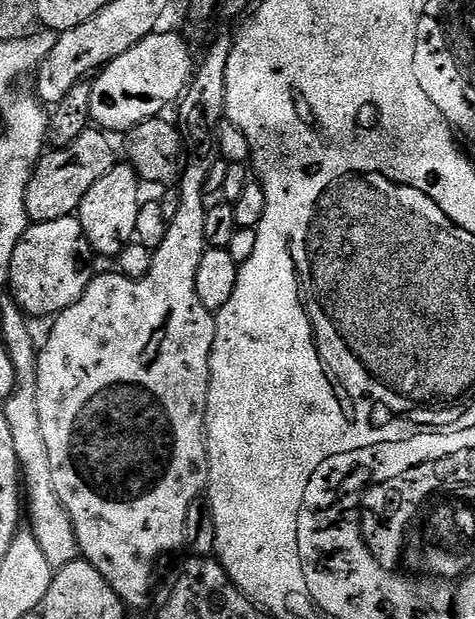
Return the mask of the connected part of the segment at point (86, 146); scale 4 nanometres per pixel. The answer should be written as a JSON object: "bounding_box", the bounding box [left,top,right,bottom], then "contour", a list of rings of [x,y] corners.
{"bounding_box":[28,128,116,223],"contour":[[[89,128],[67,147],[50,148],[43,153],[30,178],[28,209],[31,223],[68,218],[77,211],[92,184],[116,165],[114,146],[105,137],[109,138],[101,129]]]}

